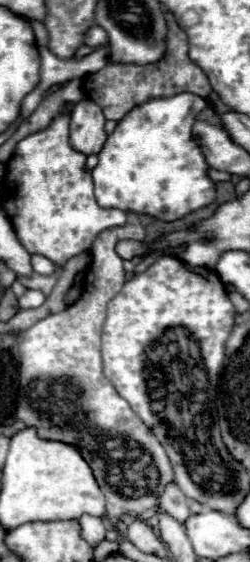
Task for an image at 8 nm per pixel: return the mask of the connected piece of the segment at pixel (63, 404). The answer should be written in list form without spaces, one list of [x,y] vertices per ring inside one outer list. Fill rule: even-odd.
[[[127,213],[125,225],[105,229],[97,235],[91,247],[93,263],[87,269],[83,295],[65,311],[49,315],[21,333],[21,369],[19,369],[21,389],[19,389],[17,417],[27,427],[35,427],[43,439],[73,443],[81,449],[83,459],[91,465],[93,475],[103,495],[107,497],[107,517],[109,517],[109,507],[113,507],[127,515],[147,519],[151,513],[153,515],[157,513],[157,501],[161,491],[169,483],[173,483],[173,469],[169,465],[169,459],[161,443],[157,443],[155,435],[149,431],[149,427],[145,427],[145,423],[129,407],[129,403],[123,397],[119,397],[115,387],[103,375],[103,365],[101,365],[101,327],[105,321],[107,303],[121,291],[127,275],[123,267],[123,259],[115,251],[117,243],[123,239],[133,239],[133,241],[145,239],[145,229],[139,223],[137,213]],[[109,437],[127,439],[127,443],[109,443]]]

